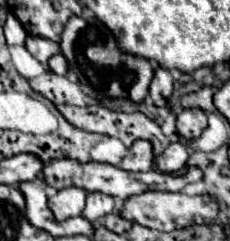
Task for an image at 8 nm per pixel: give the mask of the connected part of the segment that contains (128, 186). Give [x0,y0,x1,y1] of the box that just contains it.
[44,159,202,199]

